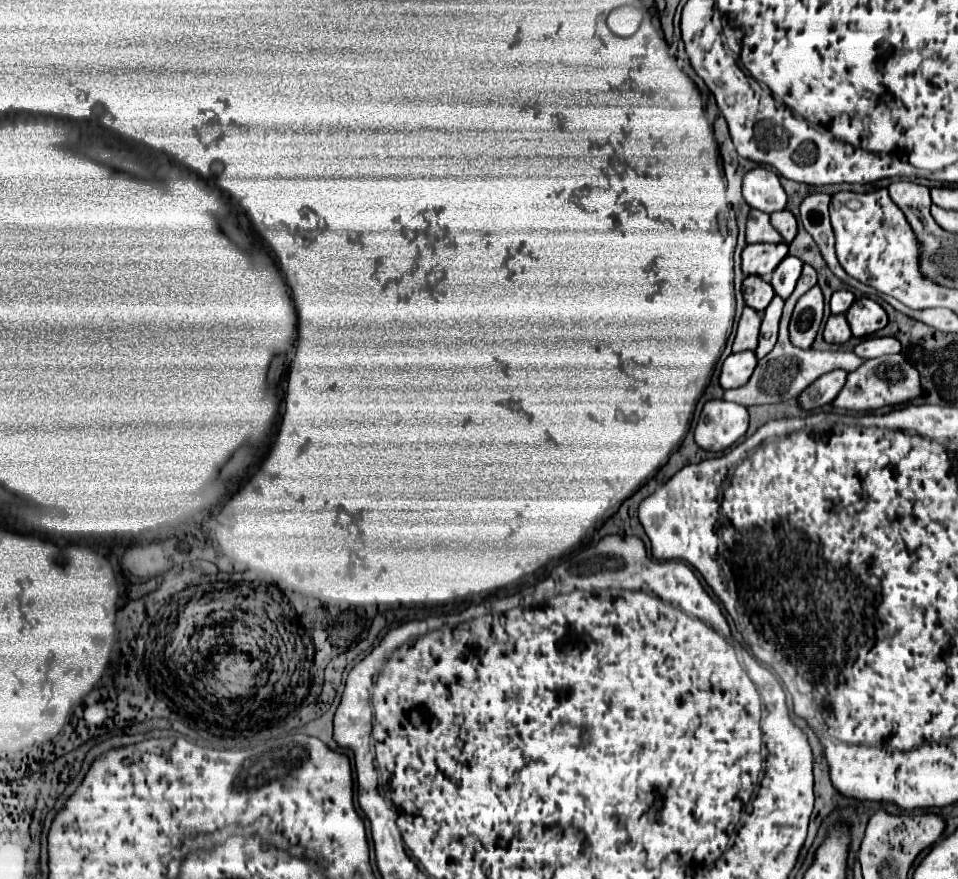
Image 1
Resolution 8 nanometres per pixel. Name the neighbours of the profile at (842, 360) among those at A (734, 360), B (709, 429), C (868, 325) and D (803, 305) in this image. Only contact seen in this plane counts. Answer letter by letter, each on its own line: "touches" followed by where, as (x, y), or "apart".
A: touches (749, 378)
B: touches (733, 401)
C: apart
D: touches (789, 335)

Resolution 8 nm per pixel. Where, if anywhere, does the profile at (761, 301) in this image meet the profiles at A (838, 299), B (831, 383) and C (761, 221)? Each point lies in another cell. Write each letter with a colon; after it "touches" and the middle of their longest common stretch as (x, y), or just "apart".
A: apart
B: apart
C: apart

